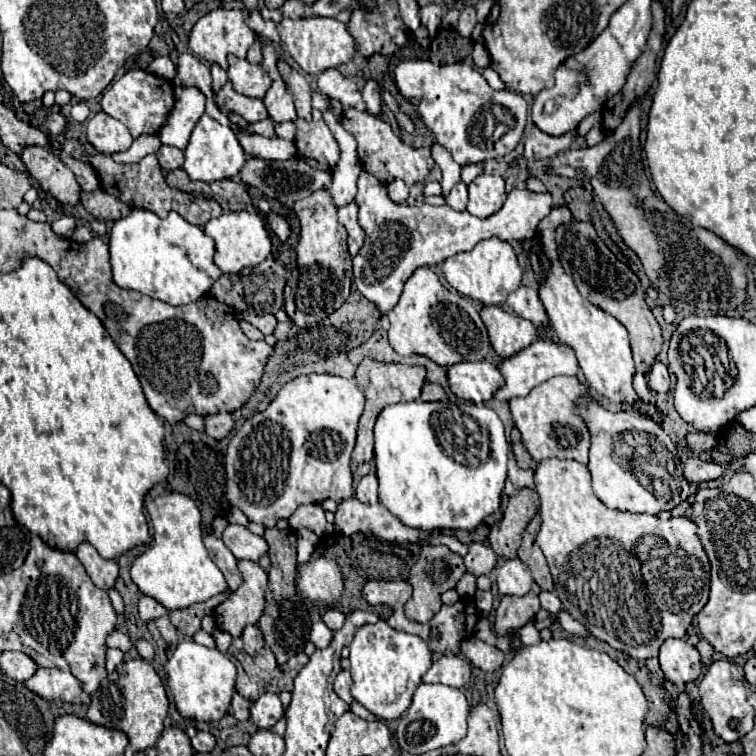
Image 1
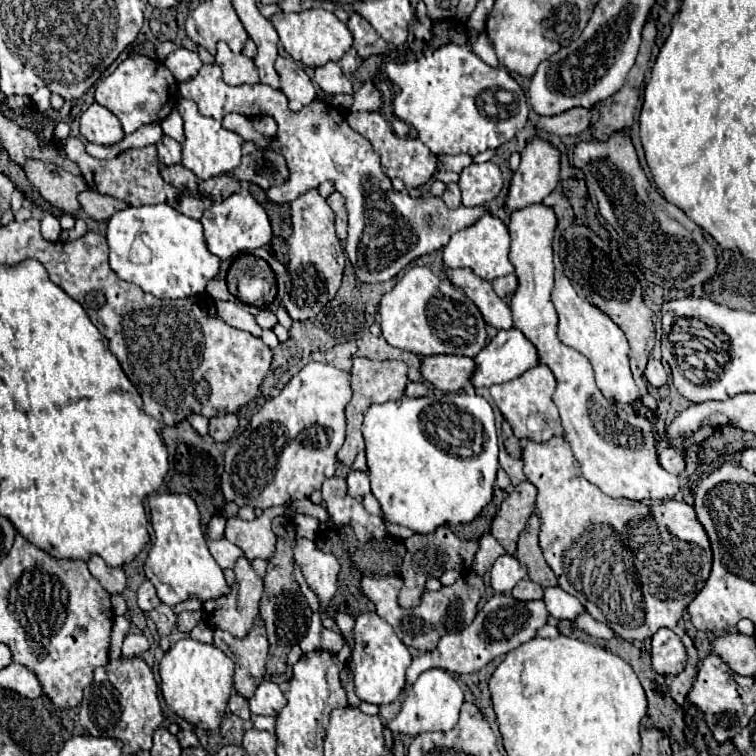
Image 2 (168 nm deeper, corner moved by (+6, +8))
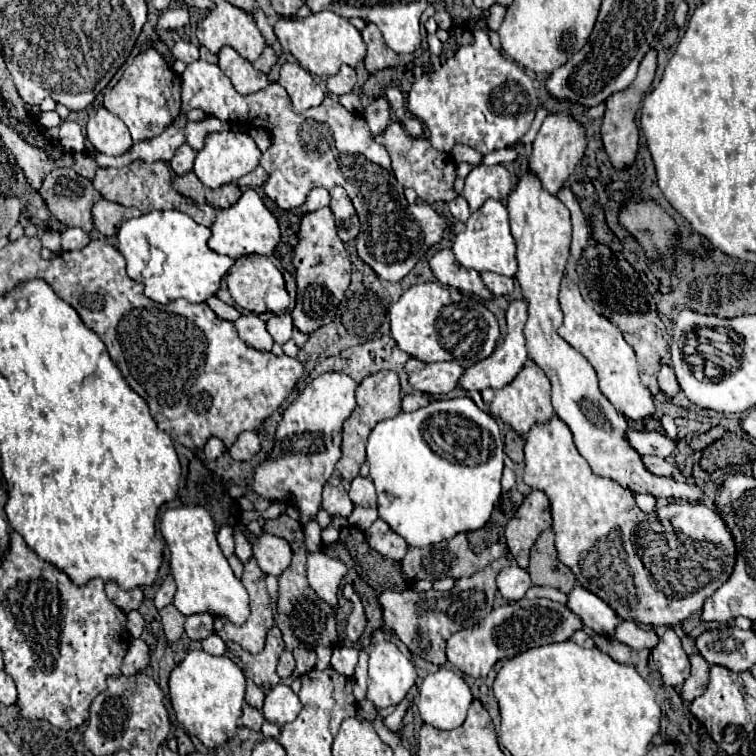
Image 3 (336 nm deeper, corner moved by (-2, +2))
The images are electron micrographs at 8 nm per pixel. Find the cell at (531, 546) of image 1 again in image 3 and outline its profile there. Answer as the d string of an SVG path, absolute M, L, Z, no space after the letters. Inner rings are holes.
M547 529L533 545L531 549L531 561L529 561L529 575L533 585L539 587L555 587L563 593L569 593L575 587L575 575L571 569L567 569L555 549L555 533L553 529Z

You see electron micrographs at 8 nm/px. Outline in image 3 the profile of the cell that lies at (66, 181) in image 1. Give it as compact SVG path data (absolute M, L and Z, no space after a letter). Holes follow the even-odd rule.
M55 169L51 171L45 181L43 187L39 191L39 195L45 199L49 211L65 225L65 227L79 227L83 231L91 231L93 229L93 221L91 221L91 207L95 201L101 199L101 193L95 191L93 183L81 175L77 175L73 169Z

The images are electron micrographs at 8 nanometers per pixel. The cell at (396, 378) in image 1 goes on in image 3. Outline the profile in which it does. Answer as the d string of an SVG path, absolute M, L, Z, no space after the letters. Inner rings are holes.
M379 371L373 373L369 377L365 377L359 387L357 387L357 409L345 419L343 423L343 439L341 439L341 459L337 461L335 469L339 471L341 479L345 481L353 481L359 475L359 467L365 461L365 445L367 445L367 437L371 433L371 429L383 421L383 419L391 419L401 411L401 387L399 387L399 379L397 373L393 371Z

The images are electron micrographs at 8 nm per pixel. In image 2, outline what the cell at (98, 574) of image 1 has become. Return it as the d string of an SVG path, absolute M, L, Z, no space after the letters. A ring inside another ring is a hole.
M91 555L89 561L91 575L109 591L109 593L121 593L125 589L125 573L121 567L109 567L99 555Z

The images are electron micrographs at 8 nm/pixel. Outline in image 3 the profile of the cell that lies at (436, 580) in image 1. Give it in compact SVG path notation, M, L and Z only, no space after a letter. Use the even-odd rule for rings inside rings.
M459 533L455 535L453 539L447 539L447 541L441 541L437 545L429 545L429 547L409 547L407 551L407 557L403 559L403 573L411 579L411 581L419 581L419 579L429 579L429 581L435 581L435 579L443 579L443 577L469 577L477 571L481 571L485 565L493 563L495 559L507 555L509 549L505 543L493 543L491 547L487 547L481 555L475 555L467 543L467 537L465 533Z

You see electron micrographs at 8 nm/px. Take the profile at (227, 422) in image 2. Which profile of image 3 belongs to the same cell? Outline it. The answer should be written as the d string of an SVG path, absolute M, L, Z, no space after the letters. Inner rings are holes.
M245 431L239 435L235 445L229 449L229 455L237 461L251 461L251 457L257 455L259 451L261 451L261 443L259 443L257 433Z

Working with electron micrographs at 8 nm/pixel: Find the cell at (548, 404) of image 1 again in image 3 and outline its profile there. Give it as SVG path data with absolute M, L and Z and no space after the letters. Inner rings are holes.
M529 363L517 373L517 377L509 385L495 391L489 409L493 415L501 417L509 427L513 427L519 435L527 435L533 423L545 423L555 415L551 405L551 383L535 363Z

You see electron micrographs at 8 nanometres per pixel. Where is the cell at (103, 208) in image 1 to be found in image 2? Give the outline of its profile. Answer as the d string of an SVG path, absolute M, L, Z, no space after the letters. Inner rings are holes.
M85 189L85 191L79 193L79 203L81 203L81 209L95 221L109 219L113 213L127 207L119 199L109 197L109 195L101 195L101 193L91 191L91 189Z

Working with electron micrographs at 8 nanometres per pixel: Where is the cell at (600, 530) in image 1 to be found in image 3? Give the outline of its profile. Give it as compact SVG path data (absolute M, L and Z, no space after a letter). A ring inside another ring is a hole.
M557 415L547 423L535 423L525 435L523 481L531 489L543 491L551 501L559 559L575 573L579 585L605 599L623 621L635 621L645 627L675 625L695 611L701 611L705 599L709 599L733 573L737 555L735 541L731 529L727 529L717 511L703 503L671 503L653 513L643 513L635 505L629 489L591 471L589 463L577 451L567 423Z

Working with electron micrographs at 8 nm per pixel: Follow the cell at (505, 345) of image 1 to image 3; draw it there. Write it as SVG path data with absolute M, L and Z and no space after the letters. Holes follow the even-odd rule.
M449 247L437 249L429 259L429 267L431 267L433 275L437 277L437 281L443 285L455 287L459 291L475 293L479 297L491 297L491 291L483 285L479 273L475 269L467 269L467 267L459 265Z

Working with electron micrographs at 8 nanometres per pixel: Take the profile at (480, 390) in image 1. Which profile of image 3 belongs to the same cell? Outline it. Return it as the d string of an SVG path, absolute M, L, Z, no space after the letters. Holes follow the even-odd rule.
M409 359L405 365L409 385L423 393L449 393L457 387L457 381L463 373L461 365L453 361L443 363L423 363L419 359Z

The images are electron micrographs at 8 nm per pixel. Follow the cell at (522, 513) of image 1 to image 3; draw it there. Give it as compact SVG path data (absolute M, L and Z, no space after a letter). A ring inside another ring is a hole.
M531 491L515 517L505 527L505 539L509 553L515 557L517 565L527 569L529 551L537 537L551 527L551 507L543 491Z

